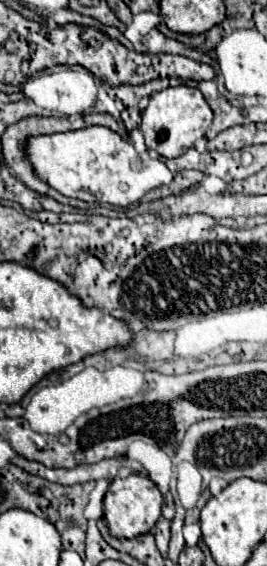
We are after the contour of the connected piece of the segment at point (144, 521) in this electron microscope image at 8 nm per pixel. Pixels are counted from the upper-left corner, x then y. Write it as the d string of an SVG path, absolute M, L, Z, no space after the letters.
M130 474L126 478L118 478L110 484L106 496L104 496L104 518L108 522L108 530L116 538L134 538L140 534L150 532L162 510L162 494L156 488L156 484L140 474Z

